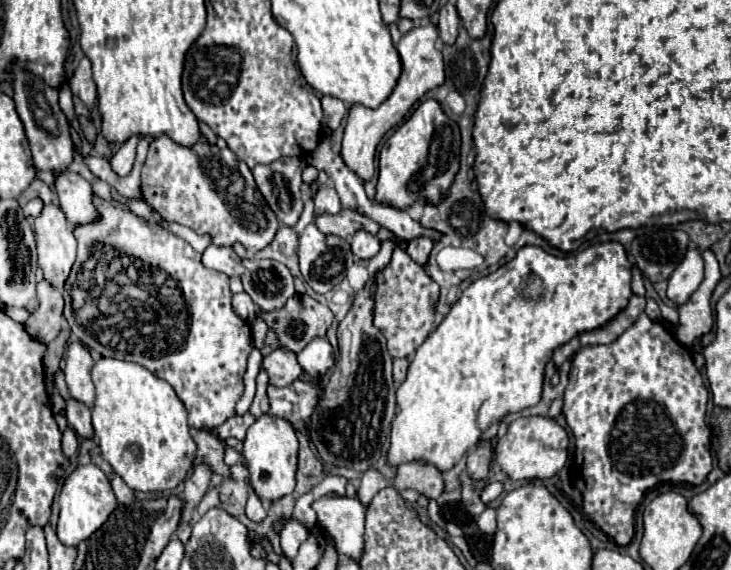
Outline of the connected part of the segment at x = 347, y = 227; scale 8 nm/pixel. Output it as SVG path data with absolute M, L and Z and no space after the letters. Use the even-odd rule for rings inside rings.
M341 210L335 216L317 216L315 226L323 234L333 234L339 238L349 238L357 230L367 230L371 234L377 234L381 230L381 224L375 220L369 220L367 216L361 216L359 212L353 210Z

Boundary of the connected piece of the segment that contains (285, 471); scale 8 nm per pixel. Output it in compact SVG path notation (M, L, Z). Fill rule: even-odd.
M261 414L255 424L247 430L243 442L243 456L247 460L251 484L261 500L279 500L295 490L295 472L297 472L297 452L299 442L295 428L289 420L277 418L271 414Z

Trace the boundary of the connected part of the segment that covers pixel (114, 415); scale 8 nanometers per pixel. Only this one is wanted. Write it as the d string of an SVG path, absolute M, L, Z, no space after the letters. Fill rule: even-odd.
M99 358L93 366L97 398L93 428L103 458L131 490L161 492L183 482L193 468L195 442L187 426L187 410L171 384L147 368L117 358Z

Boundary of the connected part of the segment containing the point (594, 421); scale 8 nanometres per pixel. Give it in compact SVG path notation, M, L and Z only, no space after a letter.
M645 312L611 344L597 344L597 346L583 346L579 348L573 358L571 358L571 370L569 370L569 384L565 388L565 396L563 396L563 414L567 420L567 426L571 428L573 436L575 436L575 462L573 462L573 472L575 472L575 488L581 492L583 496L583 512L609 536L613 538L619 546L627 546L633 538L633 530L631 530L631 516L635 514L635 508L639 506L643 494L647 490L651 490L657 484L674 483L688 484L696 486L702 484L713 468L713 459L709 454L709 436L711 430L705 424L705 412L707 412L707 400L709 400L709 392L703 384L703 378L699 374L699 370L693 364L691 352L681 346L675 336L671 334L669 328L665 328L663 324L651 320Z

